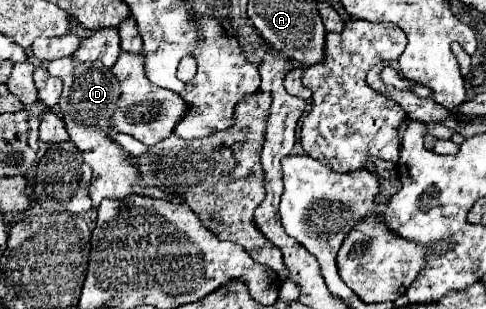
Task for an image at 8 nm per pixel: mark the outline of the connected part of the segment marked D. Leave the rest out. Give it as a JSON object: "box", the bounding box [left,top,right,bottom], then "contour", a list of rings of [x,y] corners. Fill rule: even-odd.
{"box":[44,58,184,208],"contour":[[[58,58],[44,64],[52,76],[60,76],[64,82],[64,90],[60,96],[60,114],[70,134],[70,140],[82,152],[84,162],[92,168],[92,184],[90,184],[90,198],[94,208],[100,206],[104,198],[122,200],[128,194],[142,194],[152,198],[166,198],[170,202],[184,202],[182,196],[174,196],[162,192],[162,188],[150,188],[142,184],[142,176],[138,176],[138,164],[130,162],[130,154],[110,138],[110,116],[114,116],[114,108],[118,106],[118,80],[114,80],[114,72],[102,64],[102,60],[94,60],[94,64],[78,64],[68,58]]]}

